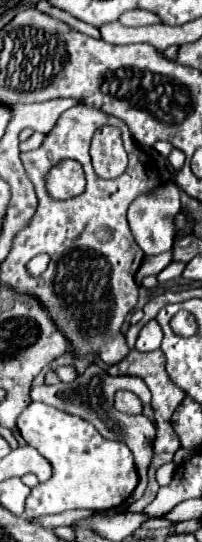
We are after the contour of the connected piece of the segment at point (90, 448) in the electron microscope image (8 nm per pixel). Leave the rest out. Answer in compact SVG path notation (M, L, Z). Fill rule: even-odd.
M32 403L18 417L18 431L24 437L24 441L28 445L32 445L52 465L52 477L46 483L38 483L36 495L28 495L28 499L26 499L24 515L28 517L28 521L34 521L42 515L54 515L54 513L44 513L44 511L60 511L62 513L68 509L112 509L112 507L120 507L128 501L130 493L138 485L138 473L136 473L134 457L132 457L130 449L124 443L104 439L92 423L88 423L80 417L74 417L70 413L48 407L46 403Z

